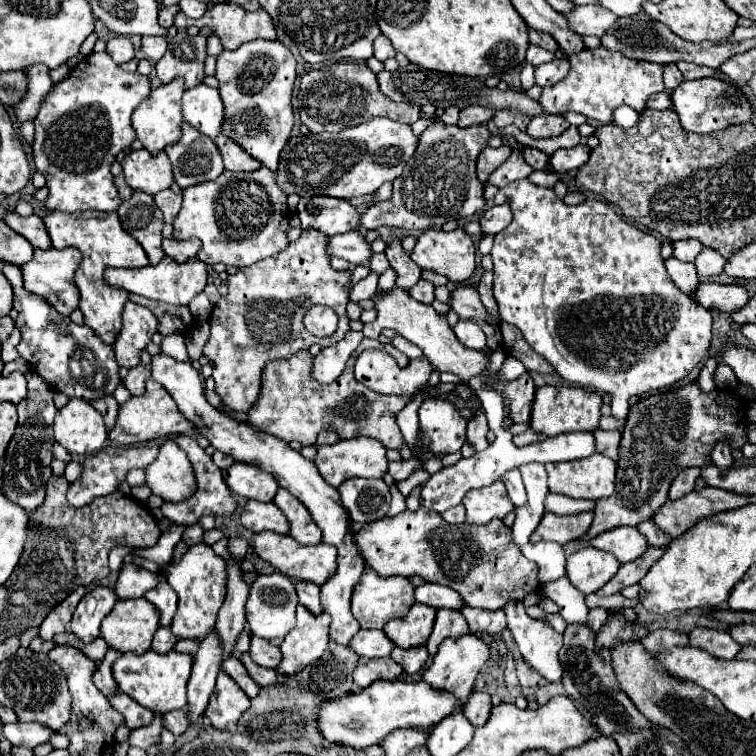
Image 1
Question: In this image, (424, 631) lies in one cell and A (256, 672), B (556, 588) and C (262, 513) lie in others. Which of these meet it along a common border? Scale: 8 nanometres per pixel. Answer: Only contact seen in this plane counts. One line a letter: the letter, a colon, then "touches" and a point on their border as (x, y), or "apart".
A: apart
B: apart
C: apart

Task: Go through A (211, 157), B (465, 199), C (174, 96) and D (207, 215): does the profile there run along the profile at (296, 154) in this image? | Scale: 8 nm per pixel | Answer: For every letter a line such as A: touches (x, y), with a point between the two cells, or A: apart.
A: apart
B: touches (408, 159)
C: apart
D: touches (279, 184)

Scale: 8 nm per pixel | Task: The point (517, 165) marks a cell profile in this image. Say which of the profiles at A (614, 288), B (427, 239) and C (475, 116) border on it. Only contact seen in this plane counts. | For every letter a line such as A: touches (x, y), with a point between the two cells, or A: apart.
A: touches (512, 182)
B: apart
C: apart

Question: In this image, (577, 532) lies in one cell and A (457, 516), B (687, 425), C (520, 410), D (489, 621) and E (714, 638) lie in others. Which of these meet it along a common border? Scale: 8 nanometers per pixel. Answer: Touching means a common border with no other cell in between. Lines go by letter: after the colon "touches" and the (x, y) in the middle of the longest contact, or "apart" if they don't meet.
A: apart
B: touches (590, 525)
C: apart
D: apart
E: apart

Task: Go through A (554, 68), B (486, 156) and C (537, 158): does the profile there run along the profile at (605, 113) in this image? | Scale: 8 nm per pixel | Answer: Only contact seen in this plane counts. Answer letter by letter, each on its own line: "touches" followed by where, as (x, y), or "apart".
A: touches (563, 78)
B: apart
C: apart

